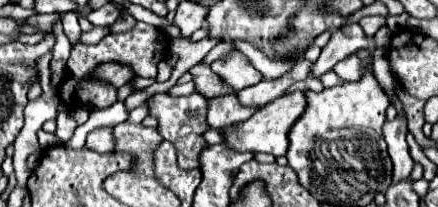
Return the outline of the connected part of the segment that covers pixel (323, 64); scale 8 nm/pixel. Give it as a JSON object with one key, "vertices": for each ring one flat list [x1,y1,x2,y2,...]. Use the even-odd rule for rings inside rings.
{"vertices":[[355,22,345,24,343,28,337,28,329,40,329,44,323,48,319,60,313,64,313,76,319,78,321,74,333,70,333,66,361,50,369,50,369,38,365,36,363,28]]}

